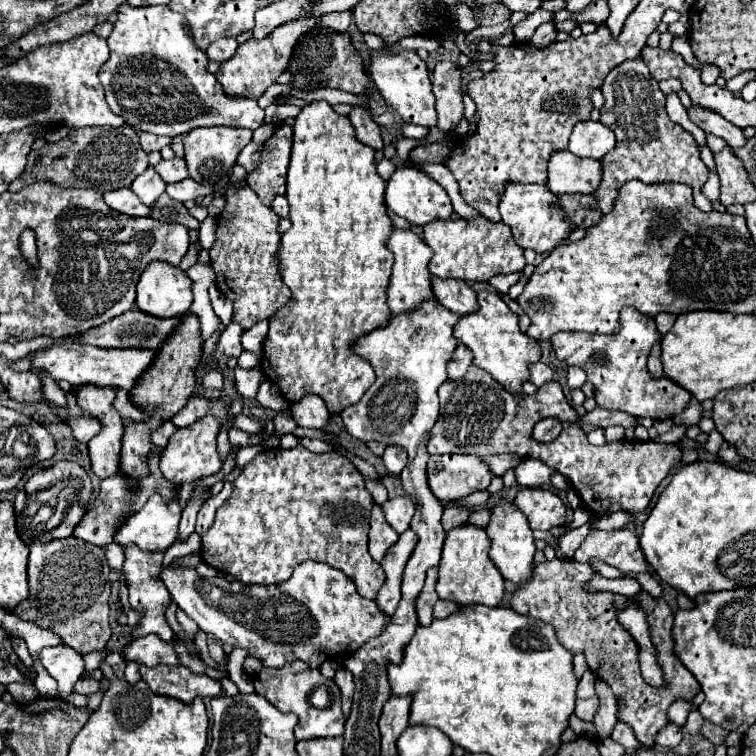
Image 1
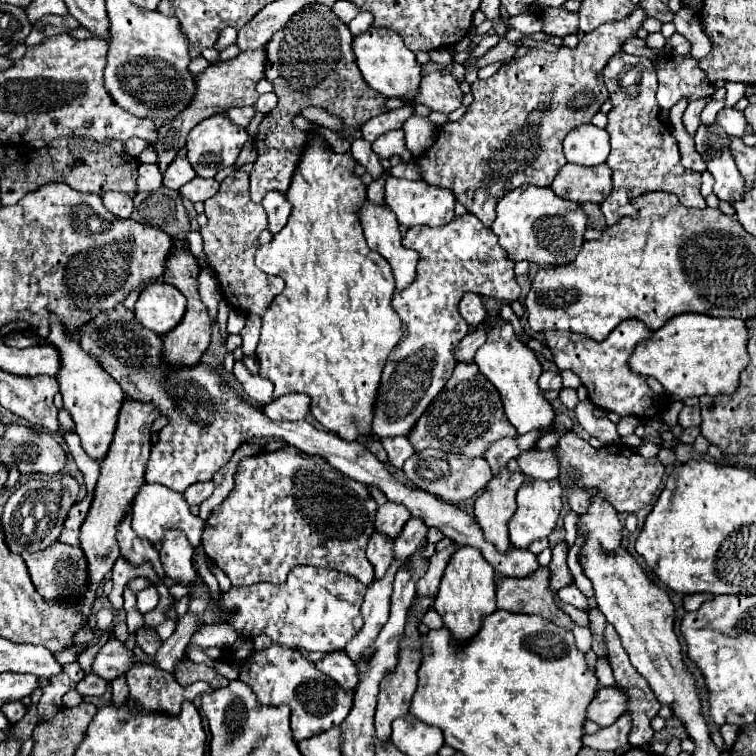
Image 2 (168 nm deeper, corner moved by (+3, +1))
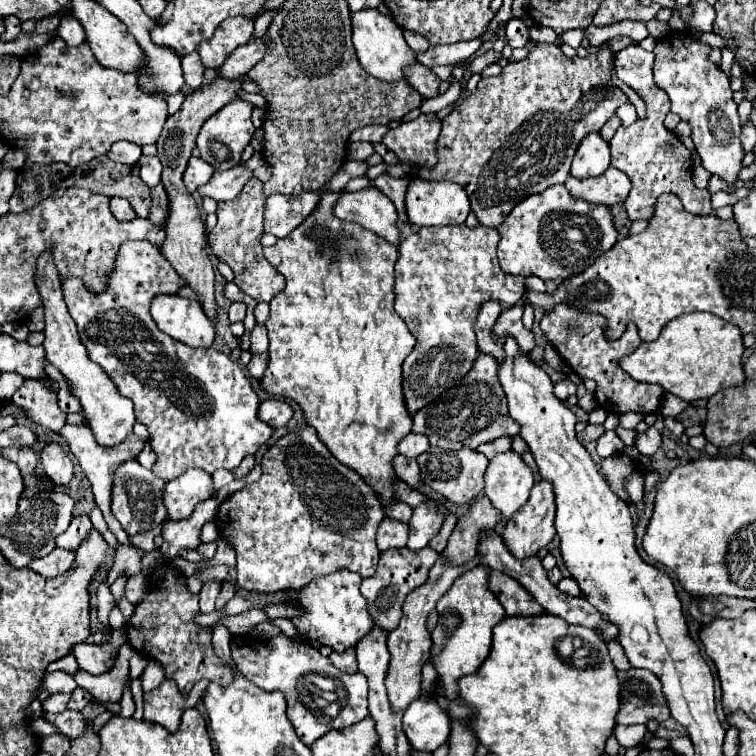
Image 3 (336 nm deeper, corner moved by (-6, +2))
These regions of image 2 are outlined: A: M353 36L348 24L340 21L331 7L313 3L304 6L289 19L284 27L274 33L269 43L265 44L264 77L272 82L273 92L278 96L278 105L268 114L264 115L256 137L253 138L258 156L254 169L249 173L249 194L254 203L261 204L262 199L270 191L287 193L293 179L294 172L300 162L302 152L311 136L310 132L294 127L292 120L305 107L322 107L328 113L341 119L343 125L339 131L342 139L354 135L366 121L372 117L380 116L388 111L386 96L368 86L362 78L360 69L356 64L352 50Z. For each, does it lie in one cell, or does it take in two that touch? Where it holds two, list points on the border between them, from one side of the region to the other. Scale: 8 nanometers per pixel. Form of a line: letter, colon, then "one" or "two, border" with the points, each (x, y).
A: one

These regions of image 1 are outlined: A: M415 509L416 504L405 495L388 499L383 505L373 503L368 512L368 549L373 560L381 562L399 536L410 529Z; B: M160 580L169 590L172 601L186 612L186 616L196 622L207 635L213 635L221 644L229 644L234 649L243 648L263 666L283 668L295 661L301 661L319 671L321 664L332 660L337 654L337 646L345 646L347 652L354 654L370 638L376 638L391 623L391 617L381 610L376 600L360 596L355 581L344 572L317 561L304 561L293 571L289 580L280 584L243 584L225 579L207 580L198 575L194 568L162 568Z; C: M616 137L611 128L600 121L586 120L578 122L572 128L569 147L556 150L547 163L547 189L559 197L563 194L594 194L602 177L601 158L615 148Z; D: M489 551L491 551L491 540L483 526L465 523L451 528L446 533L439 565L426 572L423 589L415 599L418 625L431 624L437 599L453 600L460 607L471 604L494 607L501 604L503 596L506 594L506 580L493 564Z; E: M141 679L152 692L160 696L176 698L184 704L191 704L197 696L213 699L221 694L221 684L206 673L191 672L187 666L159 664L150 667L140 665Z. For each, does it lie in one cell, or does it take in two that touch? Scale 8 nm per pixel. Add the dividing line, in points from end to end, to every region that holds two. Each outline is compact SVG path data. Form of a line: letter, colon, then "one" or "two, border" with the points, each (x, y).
A: two, border (383, 505), (384, 518), (400, 534)
B: one
C: two, border (567, 149), (580, 157), (590, 157), (599, 160)
D: two, border (437, 567), (435, 591), (439, 598)
E: one

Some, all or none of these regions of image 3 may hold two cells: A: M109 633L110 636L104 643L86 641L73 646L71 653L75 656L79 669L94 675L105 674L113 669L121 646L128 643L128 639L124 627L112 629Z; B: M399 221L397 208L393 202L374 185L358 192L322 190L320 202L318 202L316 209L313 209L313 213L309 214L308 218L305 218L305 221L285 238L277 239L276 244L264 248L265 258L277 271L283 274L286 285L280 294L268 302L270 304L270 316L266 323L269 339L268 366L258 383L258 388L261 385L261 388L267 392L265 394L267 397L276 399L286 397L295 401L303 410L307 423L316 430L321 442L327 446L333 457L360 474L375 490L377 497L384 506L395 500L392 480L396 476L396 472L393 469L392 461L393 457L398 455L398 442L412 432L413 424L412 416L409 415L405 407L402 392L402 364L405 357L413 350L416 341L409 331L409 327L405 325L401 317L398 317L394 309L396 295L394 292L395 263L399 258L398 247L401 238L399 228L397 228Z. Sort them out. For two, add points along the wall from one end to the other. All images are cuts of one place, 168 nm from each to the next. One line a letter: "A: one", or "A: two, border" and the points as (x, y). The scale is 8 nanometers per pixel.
A: one
B: two, border (340, 191), (333, 204), (333, 212), (338, 217), (362, 225), (397, 247)

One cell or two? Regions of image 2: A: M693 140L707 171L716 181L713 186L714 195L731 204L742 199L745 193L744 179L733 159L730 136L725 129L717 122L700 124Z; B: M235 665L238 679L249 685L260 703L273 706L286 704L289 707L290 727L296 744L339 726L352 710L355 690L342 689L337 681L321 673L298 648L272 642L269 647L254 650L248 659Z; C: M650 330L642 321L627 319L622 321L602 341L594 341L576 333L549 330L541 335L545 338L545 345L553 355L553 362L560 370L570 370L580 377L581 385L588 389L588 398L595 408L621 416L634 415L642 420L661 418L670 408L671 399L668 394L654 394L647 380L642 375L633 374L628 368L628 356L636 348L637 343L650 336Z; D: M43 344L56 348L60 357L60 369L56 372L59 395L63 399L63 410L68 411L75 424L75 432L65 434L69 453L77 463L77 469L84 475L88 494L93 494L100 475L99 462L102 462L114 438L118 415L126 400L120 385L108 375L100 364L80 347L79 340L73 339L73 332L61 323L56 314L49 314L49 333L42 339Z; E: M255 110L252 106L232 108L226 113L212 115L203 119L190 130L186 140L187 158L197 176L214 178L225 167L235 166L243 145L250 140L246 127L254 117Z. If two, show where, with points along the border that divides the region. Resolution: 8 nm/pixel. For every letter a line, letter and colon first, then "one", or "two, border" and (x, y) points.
A: one
B: one
C: one
D: two, border (75, 431), (83, 450), (98, 462)
E: two, border (224, 115), (235, 124), (245, 127)

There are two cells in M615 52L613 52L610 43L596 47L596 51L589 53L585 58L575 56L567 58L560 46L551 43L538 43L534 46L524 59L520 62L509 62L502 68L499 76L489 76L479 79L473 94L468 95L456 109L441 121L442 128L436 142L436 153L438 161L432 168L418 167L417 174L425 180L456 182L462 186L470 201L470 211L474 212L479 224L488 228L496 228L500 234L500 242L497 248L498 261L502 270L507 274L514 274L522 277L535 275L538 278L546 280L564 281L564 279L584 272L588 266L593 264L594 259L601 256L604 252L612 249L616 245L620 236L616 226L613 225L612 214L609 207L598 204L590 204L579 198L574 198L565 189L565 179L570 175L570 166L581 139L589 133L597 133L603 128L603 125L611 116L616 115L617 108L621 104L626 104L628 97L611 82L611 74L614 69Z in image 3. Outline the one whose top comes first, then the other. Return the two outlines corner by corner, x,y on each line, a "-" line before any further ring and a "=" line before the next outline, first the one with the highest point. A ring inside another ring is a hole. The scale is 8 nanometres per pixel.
538,43
534,46
524,59
520,62
509,62
507,66
502,68
499,76
489,76
488,78
479,79
473,94
468,95
456,109
441,121
442,128
436,142
436,153
438,161
432,168
418,167
417,174
425,180
456,182
462,186
470,201
470,211
474,212
479,224
488,228
498,228
500,224
508,217
509,212
518,202
528,198
530,194
539,194
549,186
564,184
565,179
570,175
570,166
575,155
577,147
580,145
581,139
589,133
597,133
603,128
603,125
611,116
616,115
617,108
621,104
626,104
628,97
611,82
611,74
614,69
615,52
613,52
610,43
596,47
596,51
589,53
585,58
575,56
567,58
560,46
551,43
=
564,184
549,186
549,189
539,194
530,194
528,198
518,202
496,230
500,234
497,256
502,270
522,277
535,275
543,281
564,281
581,274
593,264
594,259
612,249
620,238
608,206
574,198

